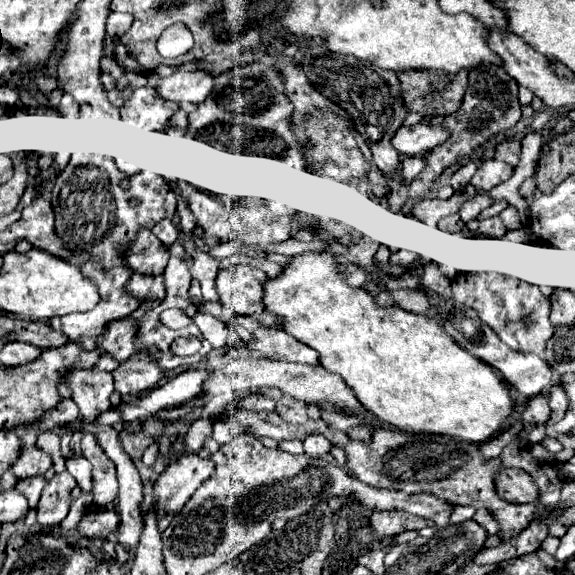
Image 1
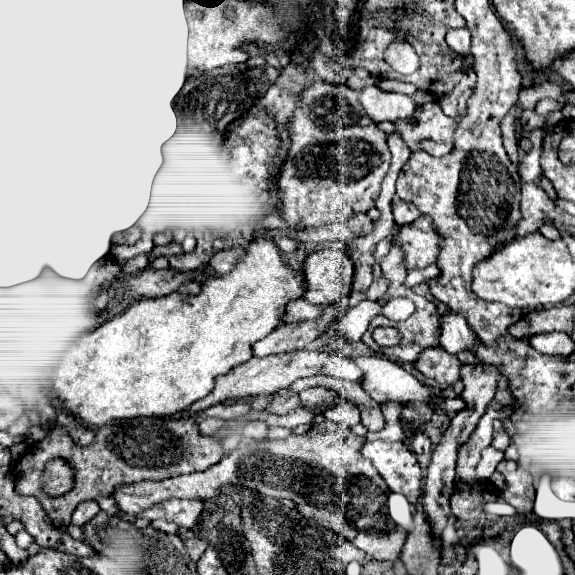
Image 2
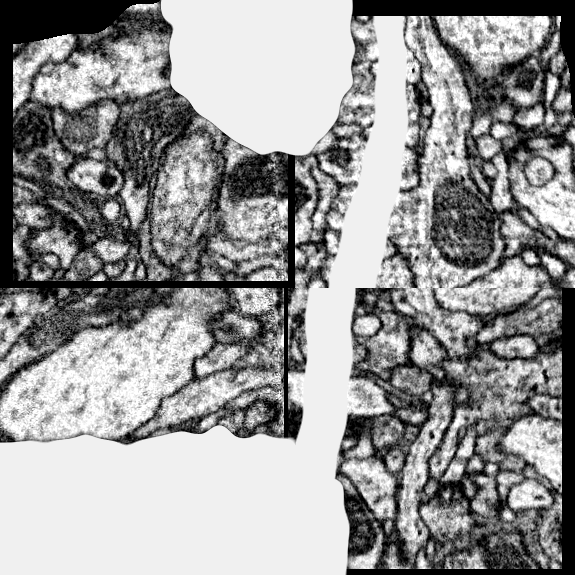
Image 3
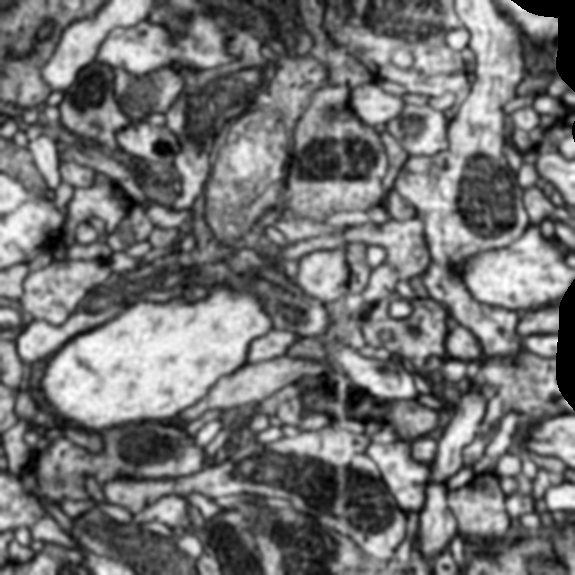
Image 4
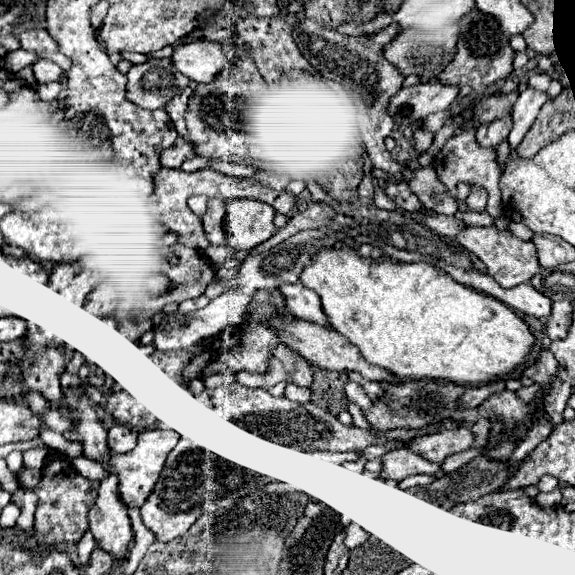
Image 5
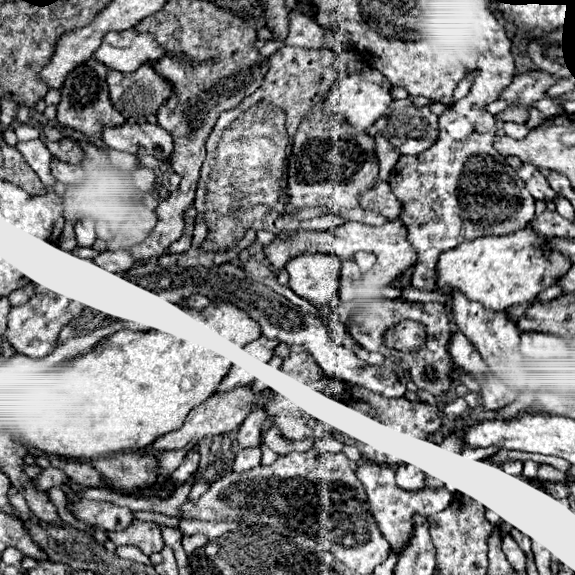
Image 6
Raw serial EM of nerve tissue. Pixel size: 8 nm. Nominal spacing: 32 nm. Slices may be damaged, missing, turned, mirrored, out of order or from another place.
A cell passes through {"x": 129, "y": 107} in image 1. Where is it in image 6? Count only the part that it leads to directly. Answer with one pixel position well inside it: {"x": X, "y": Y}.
{"x": 411, "y": 128}

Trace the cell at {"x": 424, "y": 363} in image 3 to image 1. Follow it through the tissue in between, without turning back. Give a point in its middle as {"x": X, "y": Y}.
{"x": 117, "y": 342}

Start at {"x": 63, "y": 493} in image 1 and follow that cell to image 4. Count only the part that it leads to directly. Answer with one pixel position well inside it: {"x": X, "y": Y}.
{"x": 519, "y": 504}

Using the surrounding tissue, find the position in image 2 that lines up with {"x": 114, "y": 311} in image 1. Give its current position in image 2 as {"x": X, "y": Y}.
{"x": 458, "y": 300}

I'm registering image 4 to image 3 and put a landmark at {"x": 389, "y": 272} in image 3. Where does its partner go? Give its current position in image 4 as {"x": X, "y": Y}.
{"x": 409, "y": 235}

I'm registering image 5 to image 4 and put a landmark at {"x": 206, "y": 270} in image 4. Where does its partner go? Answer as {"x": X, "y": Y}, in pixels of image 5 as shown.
{"x": 363, "y": 225}

